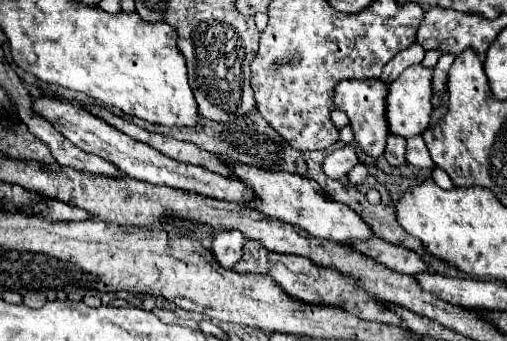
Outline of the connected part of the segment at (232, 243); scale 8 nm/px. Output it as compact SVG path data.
M215 234L215 238L211 240L211 252L223 268L231 270L239 262L243 244L245 242L243 238L239 238L239 234Z

